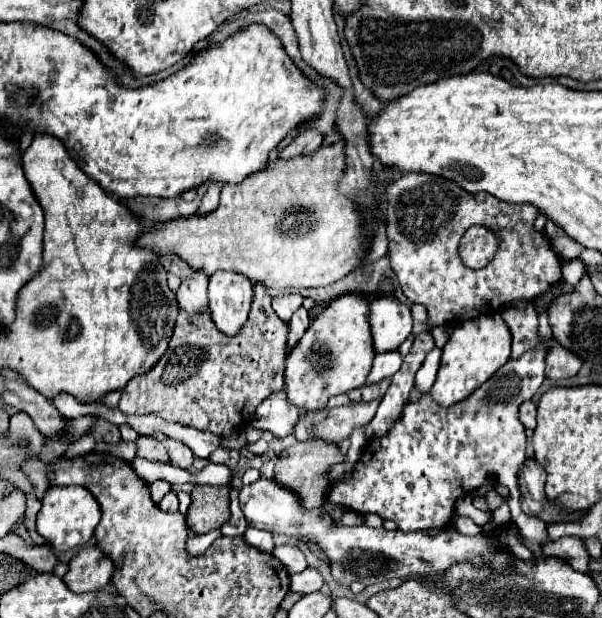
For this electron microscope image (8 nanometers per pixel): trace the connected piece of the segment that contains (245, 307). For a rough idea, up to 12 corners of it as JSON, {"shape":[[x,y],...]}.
{"shape":[[225,271],[209,277],[209,309],[225,335],[247,321],[253,283]]}

